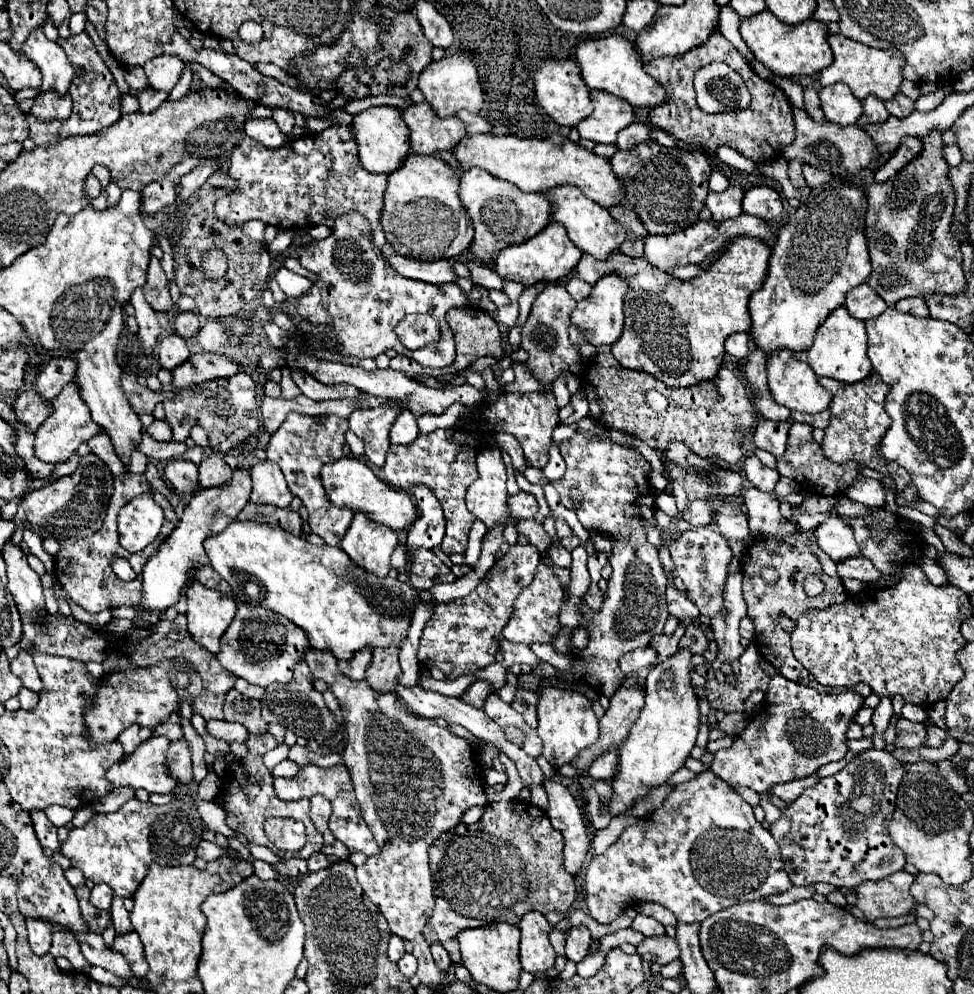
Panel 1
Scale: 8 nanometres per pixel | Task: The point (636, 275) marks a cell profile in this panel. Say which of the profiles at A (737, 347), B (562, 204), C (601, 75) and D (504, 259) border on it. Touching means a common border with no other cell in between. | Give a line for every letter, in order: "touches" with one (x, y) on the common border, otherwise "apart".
A: touches (732, 334)
B: touches (596, 257)
C: apart
D: touches (578, 262)

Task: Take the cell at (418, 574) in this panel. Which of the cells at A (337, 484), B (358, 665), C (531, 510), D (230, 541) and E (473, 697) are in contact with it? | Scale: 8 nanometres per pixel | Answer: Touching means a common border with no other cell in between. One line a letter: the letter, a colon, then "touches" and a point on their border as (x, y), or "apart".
A: apart
B: apart
C: apart
D: touches (412, 586)
E: apart

